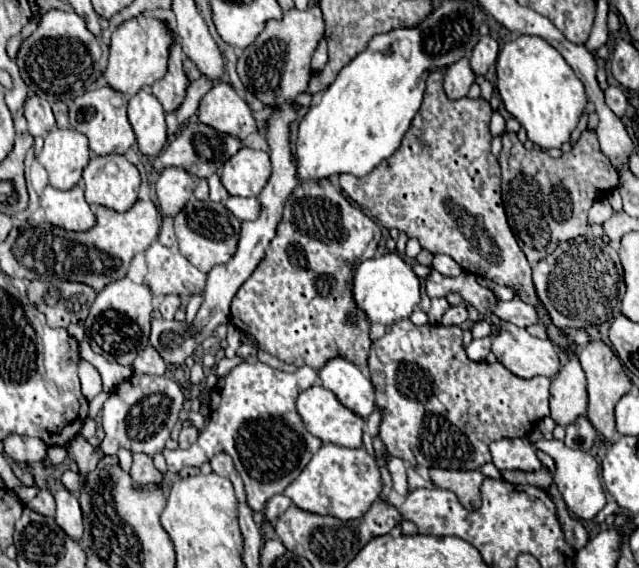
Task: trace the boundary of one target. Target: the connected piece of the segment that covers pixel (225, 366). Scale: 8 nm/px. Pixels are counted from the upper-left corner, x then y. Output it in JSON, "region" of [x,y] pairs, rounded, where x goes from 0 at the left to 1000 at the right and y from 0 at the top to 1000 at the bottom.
{"region":[[[365,629],[365,632],[346,632],[346,636],[340,639],[340,646],[336,646],[336,660],[340,660],[340,667],[346,667],[346,664],[358,660],[358,653],[362,653],[368,643],[374,643],[374,639],[380,639],[380,632],[377,632],[377,629]]]}

